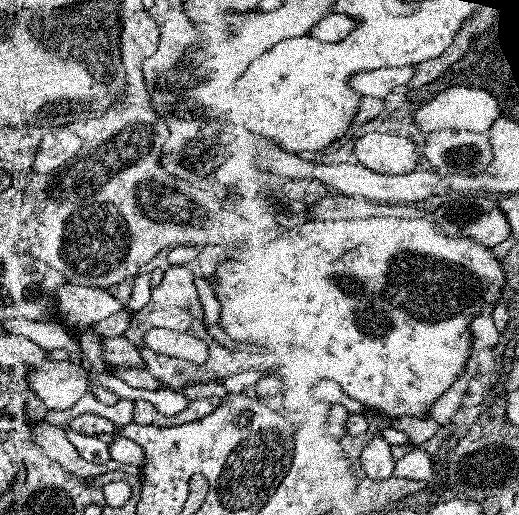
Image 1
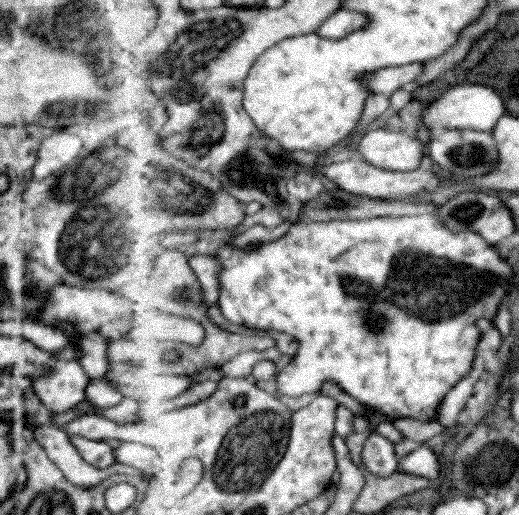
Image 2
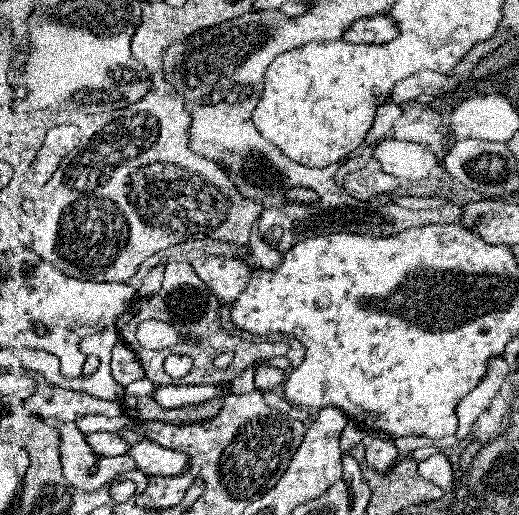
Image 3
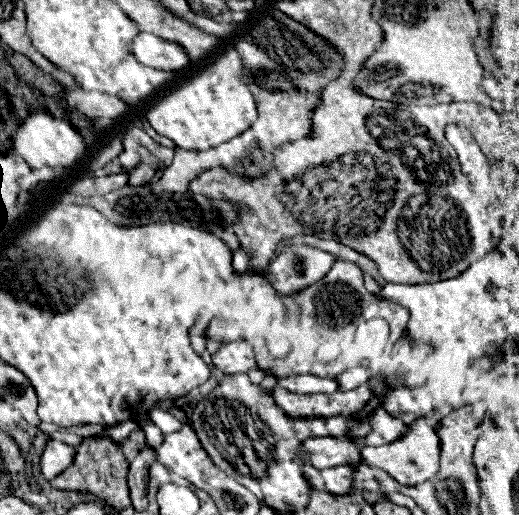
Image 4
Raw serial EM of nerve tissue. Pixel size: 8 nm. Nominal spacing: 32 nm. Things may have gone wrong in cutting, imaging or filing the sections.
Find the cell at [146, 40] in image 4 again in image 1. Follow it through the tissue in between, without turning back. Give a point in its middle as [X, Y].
[334, 28]

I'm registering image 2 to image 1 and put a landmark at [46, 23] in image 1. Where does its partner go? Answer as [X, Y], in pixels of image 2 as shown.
[46, 25]

